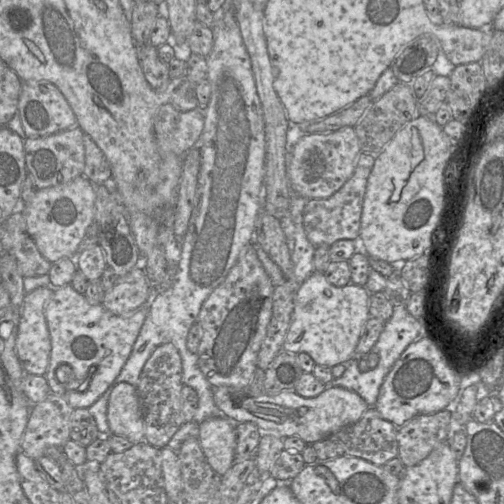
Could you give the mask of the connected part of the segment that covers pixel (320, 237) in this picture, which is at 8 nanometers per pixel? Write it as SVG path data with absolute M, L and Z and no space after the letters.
M367 152L359 154L354 172L345 184L328 198L310 199L303 209L303 226L308 240L314 246L329 245L341 239L359 240L361 214L366 184L373 168L375 156Z

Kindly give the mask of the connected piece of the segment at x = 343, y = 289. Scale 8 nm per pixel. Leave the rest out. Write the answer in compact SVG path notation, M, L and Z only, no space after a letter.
M314 271L297 287L283 351L307 353L315 364L330 368L348 363L354 358L362 328L370 317L369 298L370 293L365 286L354 283L335 286L328 282L324 273Z

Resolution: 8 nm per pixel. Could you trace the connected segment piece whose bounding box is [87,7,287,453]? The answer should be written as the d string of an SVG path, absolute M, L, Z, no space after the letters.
M222 7L214 12L214 24L210 27L214 35L213 49L208 62L208 80L211 83L211 96L205 109L201 109L204 116L203 132L195 144L201 153L201 167L198 177L198 186L194 199L194 206L189 220L188 230L182 240L181 257L174 273L172 286L166 291L159 293L145 318L139 335L133 345L132 351L122 367L119 375L106 392L89 408L94 417L100 433L110 437L107 420L108 400L112 389L119 383L129 383L137 387L142 369L152 355L153 351L165 343L172 343L178 350L182 362L182 383L193 388L198 395L198 406L192 422L185 422L173 435L167 447L178 453L183 442L190 437L199 439L199 424L212 417L226 418L226 415L214 402L214 387L206 380L198 365L197 353L192 353L187 348L187 336L190 328L196 322L202 304L226 278L230 269L237 262L241 250L249 243L256 246L257 256L265 271L269 275L273 285L279 286L287 280L281 269L271 260L269 255L254 242L257 218L265 210L264 205L264 178L266 159L266 140L263 109L257 93L253 76L251 60L243 42L240 27L235 12L222 11Z

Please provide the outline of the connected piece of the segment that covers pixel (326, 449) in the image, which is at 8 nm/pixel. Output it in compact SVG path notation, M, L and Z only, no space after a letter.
M368 407L362 417L330 436L312 444L319 460L339 456L354 456L367 460L377 466L383 466L389 460L398 457L398 427L384 419L375 407Z

